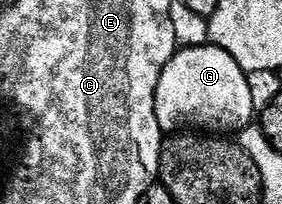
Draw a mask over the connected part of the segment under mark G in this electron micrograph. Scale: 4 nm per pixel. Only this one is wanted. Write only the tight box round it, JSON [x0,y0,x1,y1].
[156,44,257,135]

